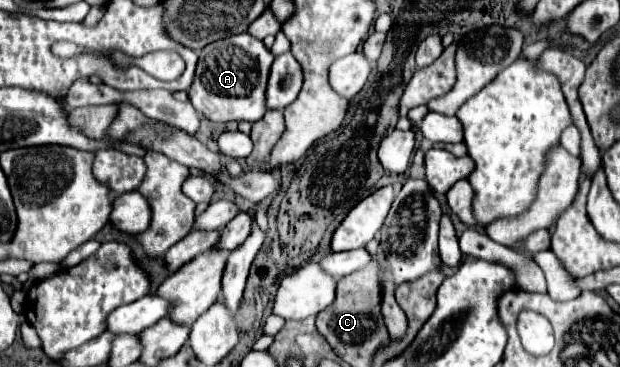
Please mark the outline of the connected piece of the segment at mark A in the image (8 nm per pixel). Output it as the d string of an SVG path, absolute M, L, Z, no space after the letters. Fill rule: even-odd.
M249 33L215 41L203 47L203 51L199 53L195 79L189 87L189 101L197 113L215 123L227 121L255 123L267 111L265 87L271 63L273 63L271 51Z

